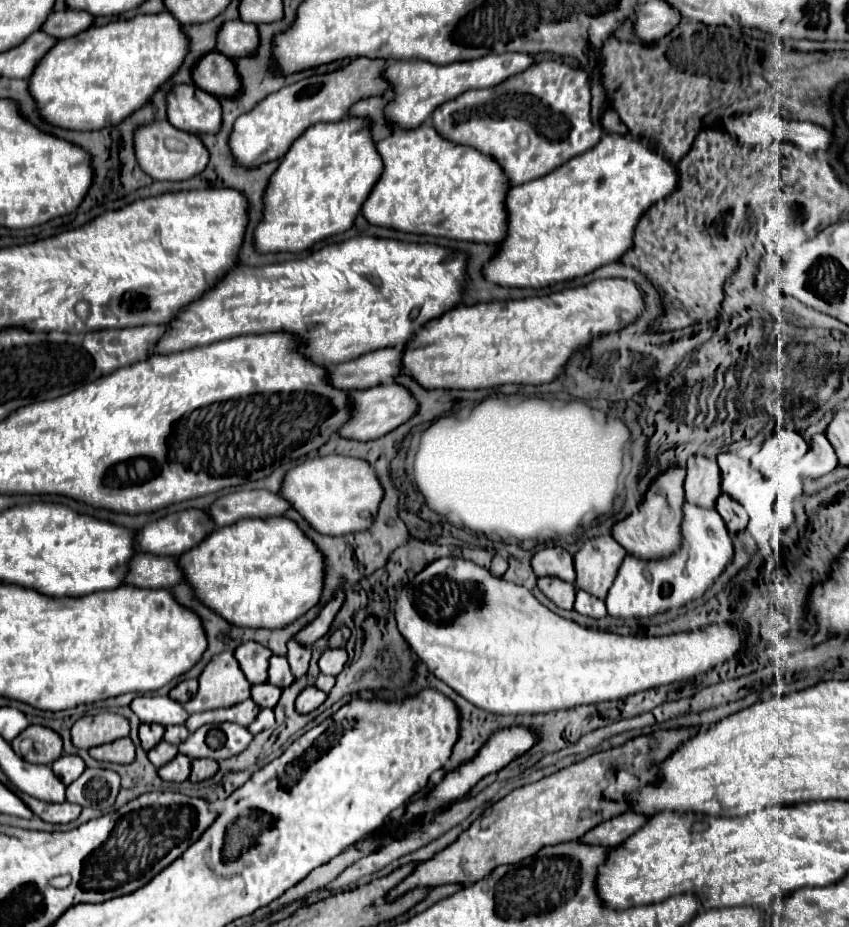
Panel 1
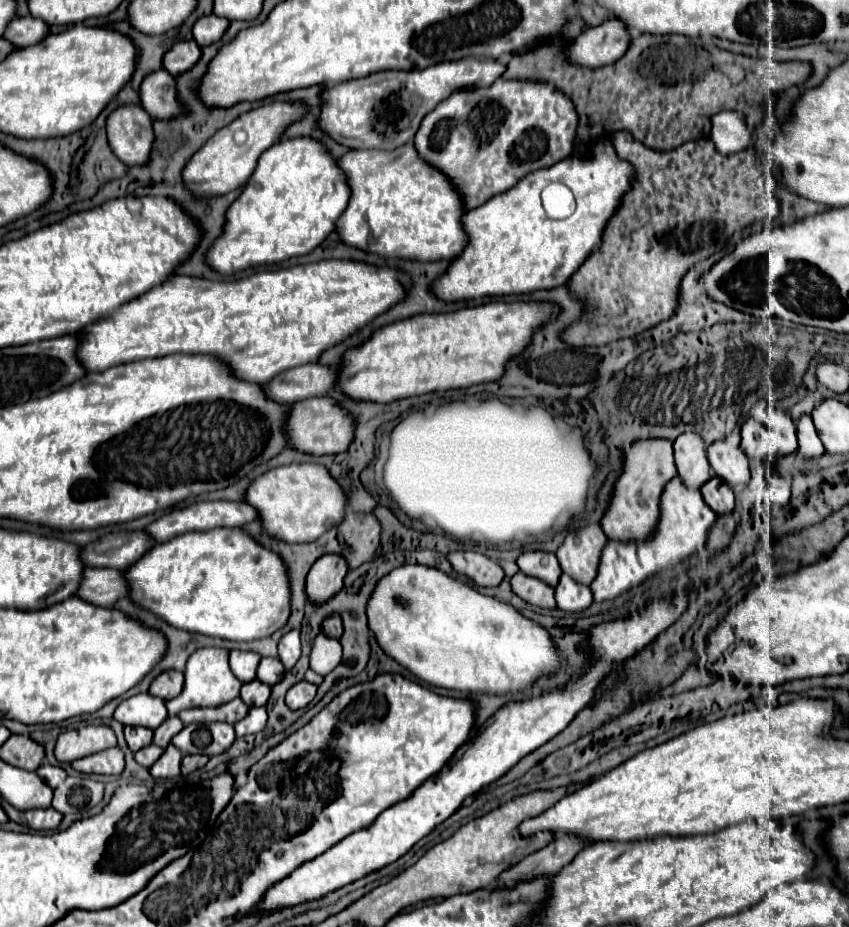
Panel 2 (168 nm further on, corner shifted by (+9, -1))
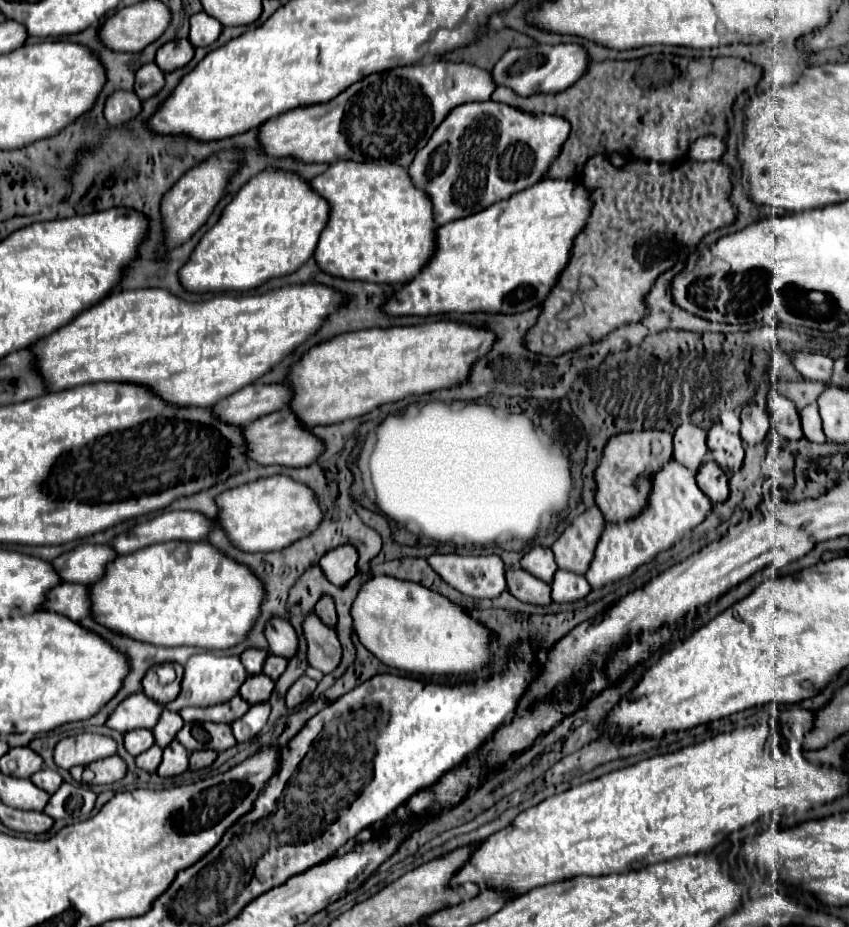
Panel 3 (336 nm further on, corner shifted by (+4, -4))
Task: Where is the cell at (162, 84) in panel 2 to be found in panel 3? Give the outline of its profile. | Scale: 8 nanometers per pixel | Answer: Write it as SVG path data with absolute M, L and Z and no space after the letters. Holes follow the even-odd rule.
M143 64L137 74L135 74L135 88L133 92L143 100L143 98L149 98L153 96L155 92L159 92L163 88L165 80L163 80L163 72L153 64Z

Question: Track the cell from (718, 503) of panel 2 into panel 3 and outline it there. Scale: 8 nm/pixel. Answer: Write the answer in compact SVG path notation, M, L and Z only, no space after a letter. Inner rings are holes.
M707 458L701 470L697 470L697 484L711 502L723 502L729 496L729 478L711 458Z

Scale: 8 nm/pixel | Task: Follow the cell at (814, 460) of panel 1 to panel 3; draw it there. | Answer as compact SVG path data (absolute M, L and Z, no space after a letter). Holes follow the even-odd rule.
M809 404L801 410L801 426L803 426L803 434L805 438L809 438L811 442L825 442L825 434L821 428L821 416L817 410L817 404Z

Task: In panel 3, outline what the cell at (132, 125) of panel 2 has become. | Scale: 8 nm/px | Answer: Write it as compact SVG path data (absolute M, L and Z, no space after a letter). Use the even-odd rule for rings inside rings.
M115 90L107 100L105 100L105 120L111 126L123 124L127 118L133 118L141 112L141 100L133 92L125 90Z

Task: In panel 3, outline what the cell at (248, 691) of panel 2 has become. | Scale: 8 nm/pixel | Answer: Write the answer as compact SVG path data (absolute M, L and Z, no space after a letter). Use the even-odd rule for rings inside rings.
M253 674L253 676L247 676L247 680L239 688L239 696L245 698L249 704L265 702L265 700L269 700L269 696L273 692L273 686L275 684L273 684L273 680L269 680L269 676Z

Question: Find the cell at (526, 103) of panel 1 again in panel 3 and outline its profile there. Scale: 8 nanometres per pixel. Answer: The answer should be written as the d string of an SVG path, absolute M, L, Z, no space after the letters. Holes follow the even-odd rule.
M487 100L487 102L469 102L457 106L433 132L431 140L423 150L417 152L417 158L409 166L409 178L433 204L433 222L443 226L451 220L459 220L471 214L477 214L491 206L493 202L505 200L533 184L537 184L553 162L559 156L563 142L569 136L569 122L559 116L537 116L525 114L517 108Z

